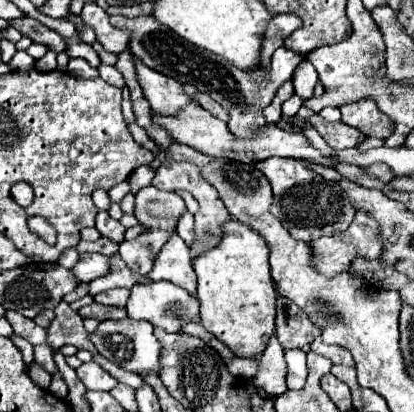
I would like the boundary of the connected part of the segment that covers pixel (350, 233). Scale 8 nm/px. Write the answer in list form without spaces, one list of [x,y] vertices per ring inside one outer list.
[[[356,213],[354,217],[354,223],[346,229],[344,237],[342,235],[334,235],[334,237],[320,237],[316,241],[310,241],[308,243],[310,249],[312,249],[312,267],[326,275],[326,277],[336,277],[344,271],[350,269],[352,261],[356,257],[364,257],[364,259],[378,259],[380,253],[382,253],[382,241],[378,239],[378,223],[366,215],[366,213]]]

